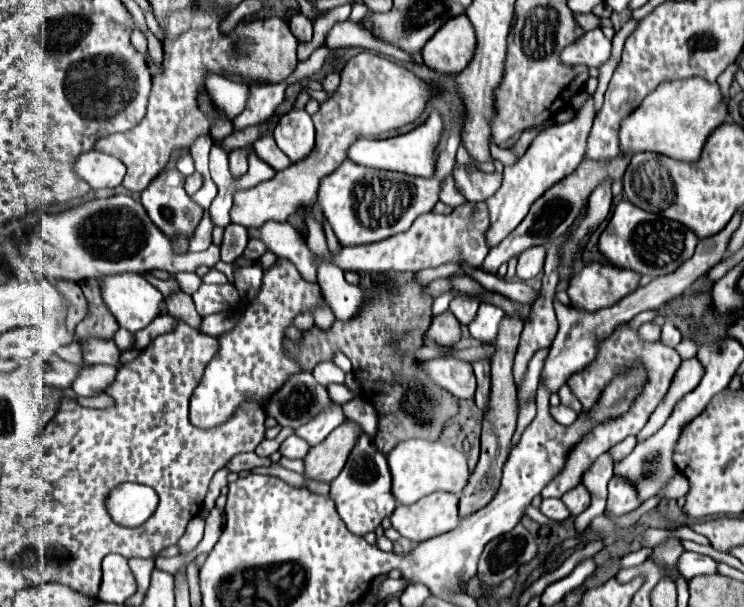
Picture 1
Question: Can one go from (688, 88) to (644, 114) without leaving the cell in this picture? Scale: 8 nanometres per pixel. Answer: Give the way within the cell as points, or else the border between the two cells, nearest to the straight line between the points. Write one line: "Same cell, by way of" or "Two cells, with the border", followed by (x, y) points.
Same cell, by way of (667, 105)

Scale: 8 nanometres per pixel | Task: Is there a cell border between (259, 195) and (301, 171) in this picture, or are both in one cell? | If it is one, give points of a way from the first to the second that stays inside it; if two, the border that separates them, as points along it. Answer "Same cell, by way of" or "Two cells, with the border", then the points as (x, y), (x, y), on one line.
Same cell, by way of (279, 182)

